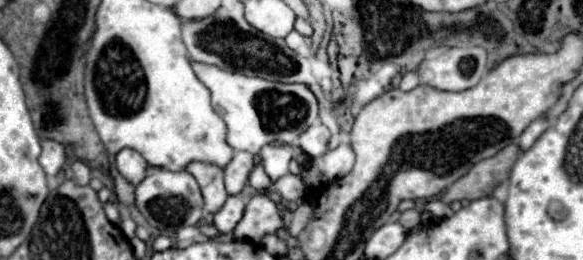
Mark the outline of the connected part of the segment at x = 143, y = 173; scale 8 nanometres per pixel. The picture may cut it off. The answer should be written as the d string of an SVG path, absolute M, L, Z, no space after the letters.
M123 149L121 153L117 153L115 165L117 165L117 171L131 185L139 185L147 177L147 167L149 167L147 161L139 153L135 153L133 149Z

